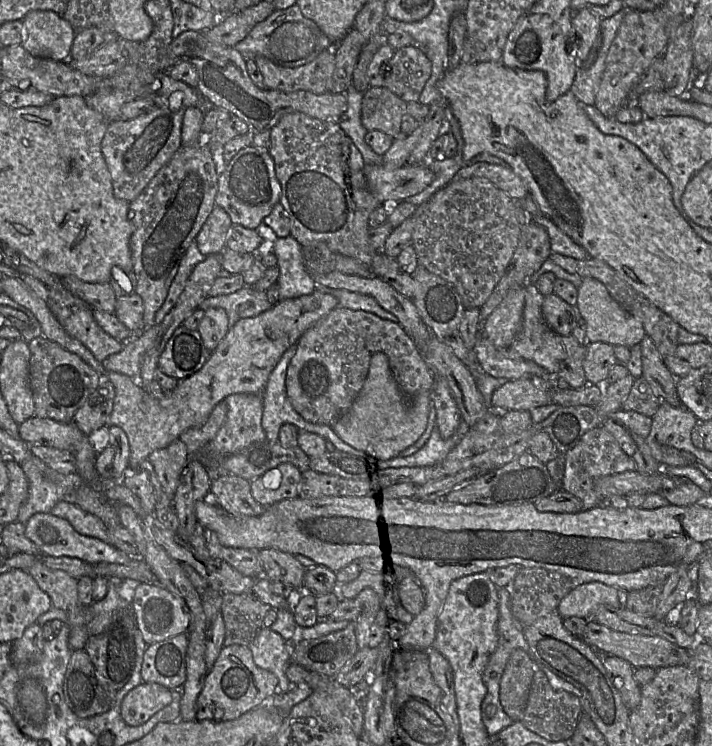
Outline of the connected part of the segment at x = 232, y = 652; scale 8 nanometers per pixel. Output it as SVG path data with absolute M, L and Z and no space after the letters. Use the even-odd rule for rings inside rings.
M236 644L223 647L206 675L204 686L197 698L196 720L223 722L237 719L269 702L270 697L277 692L278 682L275 674L256 666L249 647Z

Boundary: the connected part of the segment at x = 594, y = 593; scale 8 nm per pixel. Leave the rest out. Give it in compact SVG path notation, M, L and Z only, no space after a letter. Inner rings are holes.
M601 582L578 584L560 602L557 610L562 619L582 617L592 619L596 609L603 604L622 606L623 593Z

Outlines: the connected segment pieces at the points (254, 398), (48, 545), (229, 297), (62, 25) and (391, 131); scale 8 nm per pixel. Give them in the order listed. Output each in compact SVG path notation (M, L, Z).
M231 394L224 402L227 416L215 438L207 445L208 452L225 457L266 440L261 424L263 394Z
M36 513L25 523L25 535L38 548L40 554L52 557L72 557L95 565L98 563L126 564L134 557L114 545L78 533L66 520L51 513Z
M252 287L214 297L205 297L198 308L222 308L228 317L228 329L238 320L258 316L269 310L273 305L268 301L266 292L259 292Z
M33 10L22 20L21 45L31 55L67 61L76 32L71 24L52 11Z
M370 87L363 93L361 122L367 131L378 130L395 138L406 113L407 103L385 87Z

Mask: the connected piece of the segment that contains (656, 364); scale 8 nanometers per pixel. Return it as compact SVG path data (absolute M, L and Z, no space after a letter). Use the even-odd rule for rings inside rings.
M646 335L639 344L642 353L642 377L661 401L672 406L682 405L676 389L677 379L663 363L652 339Z

